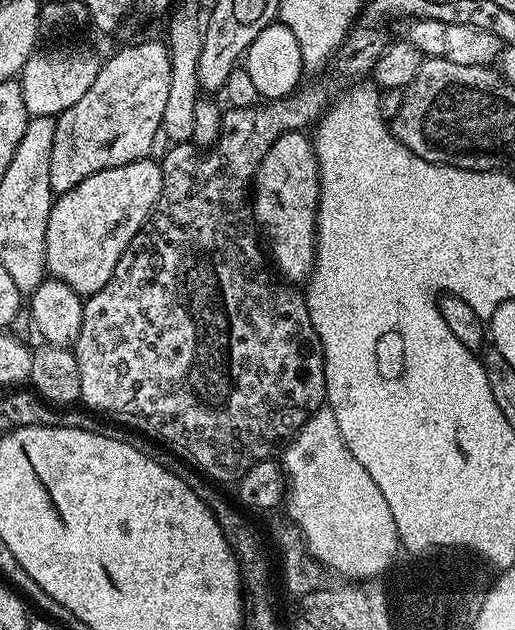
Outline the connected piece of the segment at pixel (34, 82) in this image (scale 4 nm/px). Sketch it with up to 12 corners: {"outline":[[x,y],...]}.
{"outline":[[36,51],[19,73],[30,117],[55,118],[87,94],[101,60]]}

